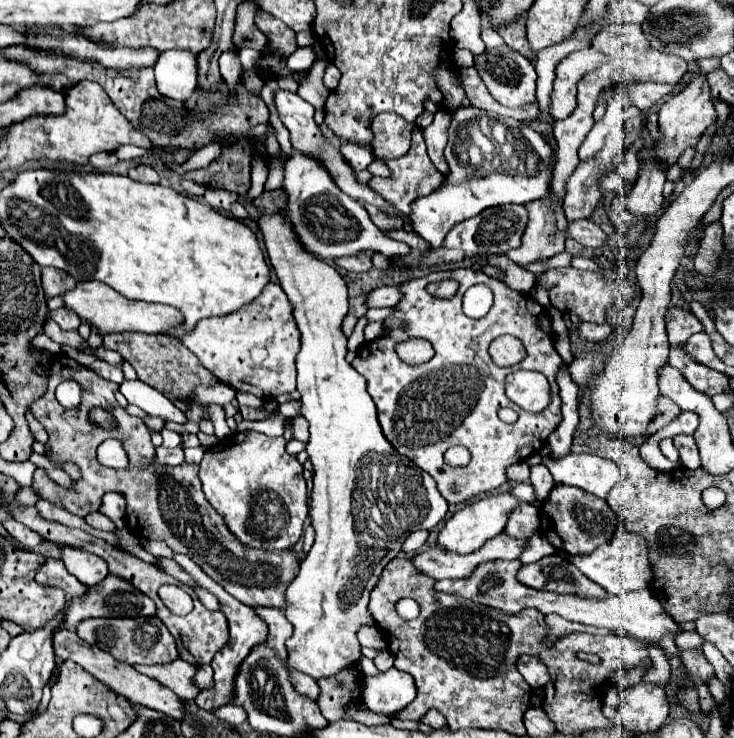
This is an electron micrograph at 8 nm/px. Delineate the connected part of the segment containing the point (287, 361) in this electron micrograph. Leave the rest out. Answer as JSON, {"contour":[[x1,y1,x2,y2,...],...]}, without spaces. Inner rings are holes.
{"contour":[[269,282,259,300,251,304,251,308,233,312,231,316,203,318,191,332,185,332,185,326,177,324,175,328,169,328,167,334,197,354,201,364,209,368,221,382,233,386,235,390,251,392,261,400,271,400,267,396,277,398,295,390,295,356,299,352,299,330,291,312,293,308,283,288]]}

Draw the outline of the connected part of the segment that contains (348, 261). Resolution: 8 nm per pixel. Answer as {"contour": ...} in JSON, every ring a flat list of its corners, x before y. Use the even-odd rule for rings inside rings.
{"contour":[[363,252,359,254,357,258,335,258,333,262,339,266,339,268,345,268,345,270,351,270,351,272,365,272,371,268,371,258,373,252],[361,256,367,256,367,258,361,258]]}

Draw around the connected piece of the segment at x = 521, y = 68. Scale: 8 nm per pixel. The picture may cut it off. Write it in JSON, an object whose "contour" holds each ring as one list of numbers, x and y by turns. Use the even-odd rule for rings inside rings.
{"contour":[[509,46,495,48,495,52,487,50,485,54,475,56,475,68,479,70,487,90,491,92,491,96,499,104,503,104,507,108,525,108,529,104,537,102,537,96,535,96,535,80,537,80,535,66,529,58,525,58,523,54,511,50]]}

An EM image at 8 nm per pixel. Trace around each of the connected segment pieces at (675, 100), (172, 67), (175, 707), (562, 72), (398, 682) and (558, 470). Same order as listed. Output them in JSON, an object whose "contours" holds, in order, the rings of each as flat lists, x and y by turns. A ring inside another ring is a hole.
{"contours":[[[701,70,693,72,691,82,675,96,671,96,661,108,659,108,659,128,661,128,661,142,655,150,655,156,659,156,659,160,667,160,667,166,677,162,679,154,687,148,687,146,695,146,701,132,705,132,705,128,715,122,717,112,713,110,713,98,711,98,711,88,707,82,707,74]],[[167,50,155,64,155,80,161,96,185,104,195,90,197,56,187,50]],[[55,630,53,636,51,636,51,642,53,642,53,648,55,648,55,656,61,658,61,660,73,660,77,662,81,668,85,668,89,674,93,674,97,680,101,680,103,684,107,684,113,692,121,694,121,696,127,696,131,702,135,704,141,704,145,708,151,708,151,710,157,710,161,714,167,714,175,720,181,720,183,718,183,702,181,698,177,698,169,688,165,688,163,684,155,682,153,678,145,676,145,674,139,674,137,670,133,670,129,664,125,662,119,662,115,660,111,654,103,652,101,648,95,648,83,640,79,640,77,632,75,630]],[[577,50,559,62,551,94,551,118,563,120,577,106,577,82,591,70,607,64,611,58,599,50]],[[395,666,375,678,367,676,363,682,363,704,371,712,381,714,389,720,393,720,395,714,413,700,415,700,413,676,403,670,397,670]],[[569,454,559,460,543,457,543,464,553,474,555,484,577,486,603,500,607,492,627,476,613,460,605,460,597,454]]]}

